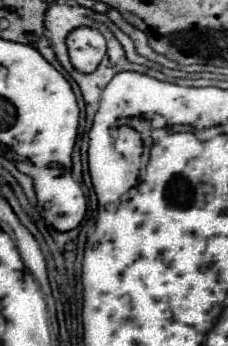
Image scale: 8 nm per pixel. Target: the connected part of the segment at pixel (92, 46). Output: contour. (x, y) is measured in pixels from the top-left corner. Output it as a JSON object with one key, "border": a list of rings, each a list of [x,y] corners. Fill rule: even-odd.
{"border":[[[78,27],[70,33],[66,43],[70,49],[70,61],[80,73],[92,73],[106,55],[106,39],[96,29]]]}

